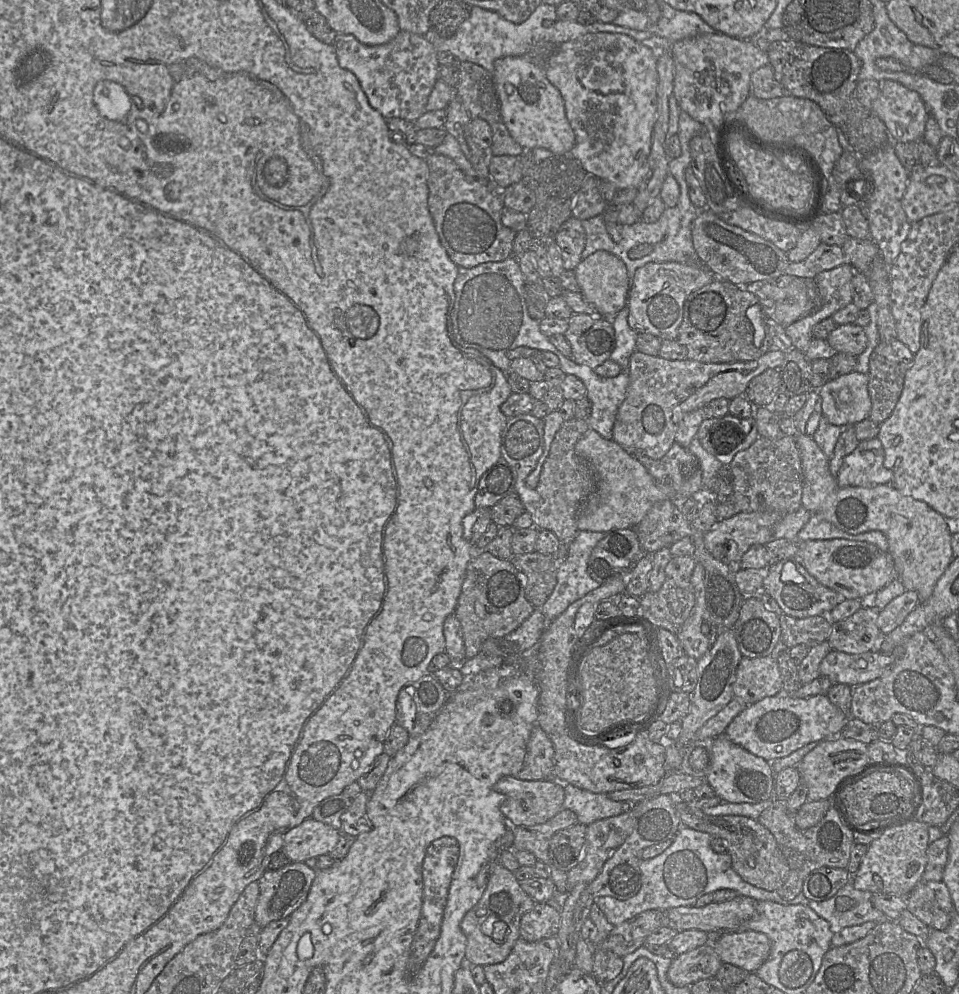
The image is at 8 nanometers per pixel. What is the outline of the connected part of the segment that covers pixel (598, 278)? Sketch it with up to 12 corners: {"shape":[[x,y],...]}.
{"shape":[[602,250],[574,272],[598,317],[611,319],[627,305],[626,265]]}

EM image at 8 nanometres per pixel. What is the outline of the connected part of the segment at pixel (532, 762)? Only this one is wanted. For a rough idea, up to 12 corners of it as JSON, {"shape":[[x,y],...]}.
{"shape":[[538,725],[522,769],[525,781],[555,780],[555,749]]}

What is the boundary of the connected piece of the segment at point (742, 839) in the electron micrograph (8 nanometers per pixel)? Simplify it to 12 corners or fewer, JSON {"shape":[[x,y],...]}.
{"shape":[[670,794],[683,826],[724,841],[746,882],[777,891],[789,866],[757,820],[710,816]]}

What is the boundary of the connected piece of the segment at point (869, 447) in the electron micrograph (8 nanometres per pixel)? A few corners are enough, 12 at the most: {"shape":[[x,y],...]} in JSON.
{"shape":[[875,437],[860,441],[843,460],[839,487],[892,484]]}

